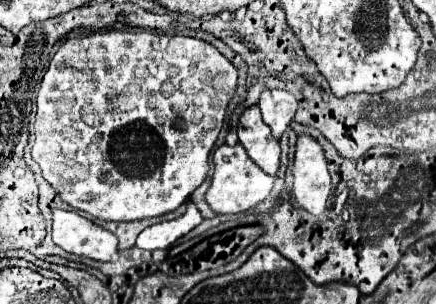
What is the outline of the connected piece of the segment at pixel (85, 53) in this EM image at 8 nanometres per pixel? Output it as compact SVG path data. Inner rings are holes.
M109 31L109 33L95 33L81 39L67 39L59 51L53 55L49 69L41 81L41 89L37 95L37 121L35 121L35 141L31 155L39 163L45 181L51 183L51 187L61 195L65 203L69 203L73 209L85 211L91 217L105 219L105 221L137 221L145 217L159 217L163 213L175 211L189 195L203 183L203 179L209 173L209 153L217 141L217 135L221 131L227 105L235 97L237 91L237 67L223 57L211 43L195 39L195 37L183 37L183 35L157 35L149 31L131 33L131 31ZM173 119L187 119L187 131L173 127Z

